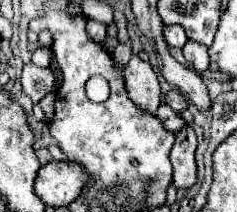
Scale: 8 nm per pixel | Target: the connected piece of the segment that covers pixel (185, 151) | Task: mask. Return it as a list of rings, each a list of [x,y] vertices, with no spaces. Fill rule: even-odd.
[[[191,125],[175,133],[175,145],[171,149],[171,163],[173,163],[173,185],[177,189],[191,189],[197,183],[195,149],[197,149],[197,137]]]

